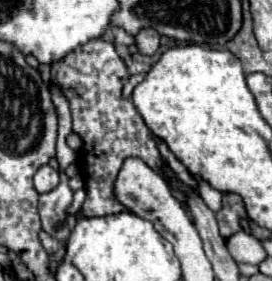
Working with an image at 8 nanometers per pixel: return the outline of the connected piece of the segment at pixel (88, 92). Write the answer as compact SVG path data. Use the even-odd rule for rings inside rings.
M92 39L80 47L76 47L72 53L68 53L66 57L62 57L60 61L52 63L52 79L50 85L56 85L68 99L70 109L72 109L72 119L74 119L74 133L80 135L82 139L82 147L76 151L76 165L80 163L80 177L84 179L84 189L86 189L86 201L80 209L80 217L102 217L102 215L112 215L112 213L122 213L126 207L122 207L122 203L118 203L116 195L114 195L114 179L118 175L118 171L122 169L122 163L126 157L138 157L142 159L150 169L158 171L170 185L172 195L182 203L182 207L186 209L186 193L178 191L172 183L170 177L162 171L162 167L166 165L166 161L162 159L160 151L158 151L158 141L152 137L150 129L146 127L144 119L138 115L138 111L134 109L130 99L122 97L122 87L124 83L130 79L130 73L124 65L124 61L120 59L120 55L116 53L114 43L110 41L102 41L102 39Z

